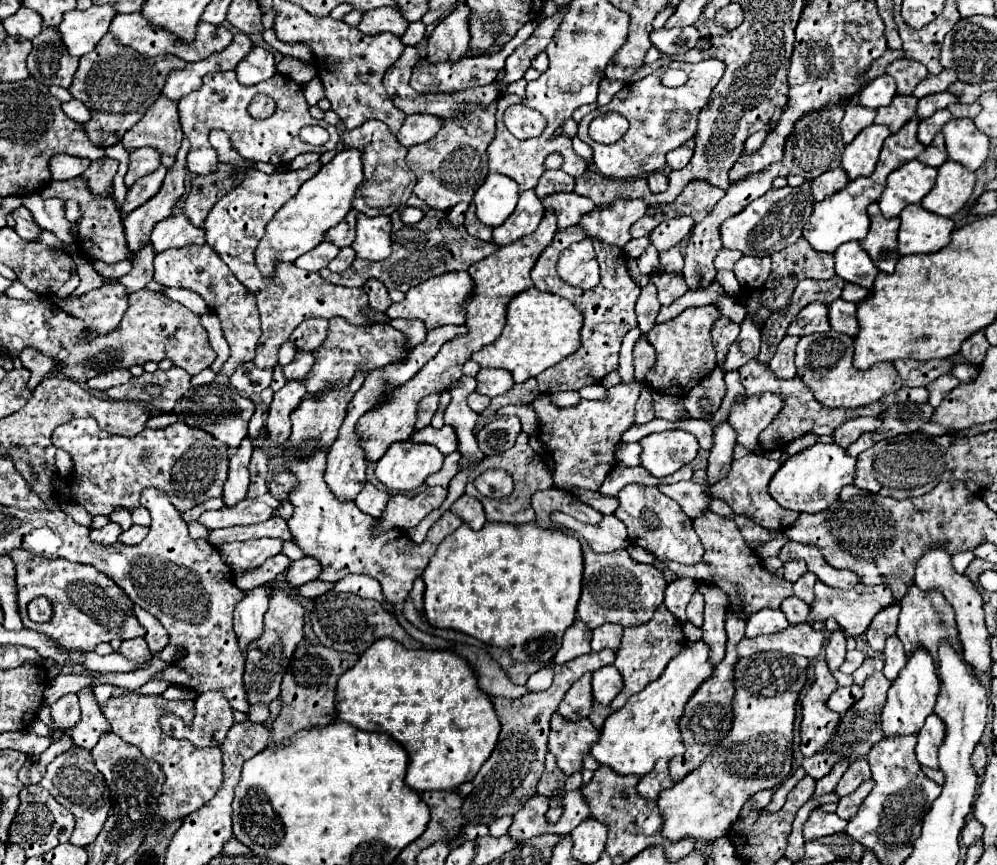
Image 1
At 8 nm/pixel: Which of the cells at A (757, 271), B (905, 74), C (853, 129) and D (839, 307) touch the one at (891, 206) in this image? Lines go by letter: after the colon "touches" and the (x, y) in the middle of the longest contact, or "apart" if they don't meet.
A: apart
B: apart
C: apart
D: apart

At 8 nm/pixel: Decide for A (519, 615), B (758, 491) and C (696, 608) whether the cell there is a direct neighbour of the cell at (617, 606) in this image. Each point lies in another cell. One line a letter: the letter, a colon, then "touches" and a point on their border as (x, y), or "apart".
A: touches (582, 579)
B: apart
C: apart

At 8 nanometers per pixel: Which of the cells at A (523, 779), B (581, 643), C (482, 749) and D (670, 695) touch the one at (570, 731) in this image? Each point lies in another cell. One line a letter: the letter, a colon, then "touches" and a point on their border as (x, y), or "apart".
A: touches (549, 731)
B: apart
C: apart
D: touches (595, 742)

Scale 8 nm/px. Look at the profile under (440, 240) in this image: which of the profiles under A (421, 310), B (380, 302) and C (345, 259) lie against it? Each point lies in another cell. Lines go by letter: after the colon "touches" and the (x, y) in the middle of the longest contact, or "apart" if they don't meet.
A: touches (436, 275)
B: touches (379, 280)
C: touches (344, 270)

